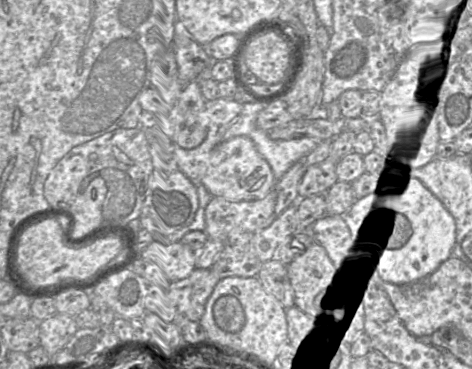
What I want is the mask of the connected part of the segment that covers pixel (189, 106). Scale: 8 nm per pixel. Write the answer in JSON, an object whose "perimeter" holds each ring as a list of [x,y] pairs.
{"perimeter":[[[197,80],[184,85],[168,115],[156,115],[158,127],[184,149],[198,147],[207,136],[207,128],[199,122],[206,100]]]}

